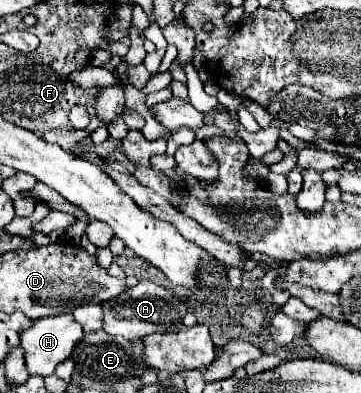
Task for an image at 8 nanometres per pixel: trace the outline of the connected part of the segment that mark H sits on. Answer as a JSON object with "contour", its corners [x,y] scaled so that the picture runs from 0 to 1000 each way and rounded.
{"contour":[[[147,802],[147,807],[114,807],[114,812],[97,812],[91,827],[80,837],[69,837],[58,847],[58,883],[69,893],[69,929],[75,929],[75,944],[86,954],[114,954],[114,959],[130,959],[152,944],[152,934],[180,919],[202,883],[213,878],[213,868],[224,868],[224,858],[235,852],[230,832],[202,817],[197,802]]]}

